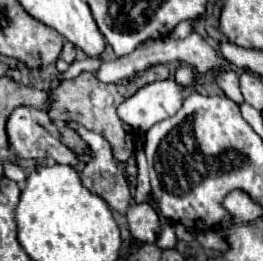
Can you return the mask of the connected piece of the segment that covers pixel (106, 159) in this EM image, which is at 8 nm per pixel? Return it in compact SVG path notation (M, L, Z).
M67 122L67 126L73 128L93 152L91 162L81 172L83 186L91 194L103 198L109 204L109 208L115 208L119 210L119 214L125 214L125 210L129 208L131 192L125 174L117 168L109 142L101 134L95 134L77 122Z

